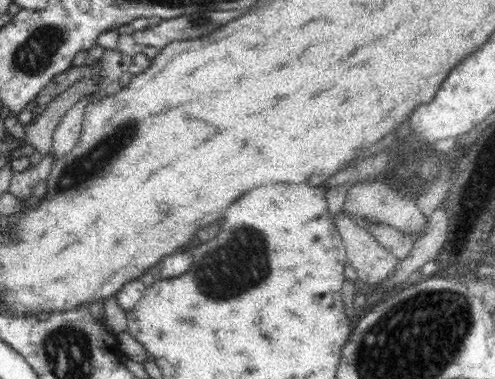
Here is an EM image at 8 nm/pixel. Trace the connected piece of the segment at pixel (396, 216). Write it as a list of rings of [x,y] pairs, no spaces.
[[[367,182],[348,186],[344,207],[347,212],[353,215],[359,215],[362,219],[367,218],[369,221],[379,220],[384,225],[389,225],[399,231],[422,236],[428,227],[428,218],[419,211],[414,201],[403,199],[400,195],[393,192],[392,187],[384,185],[381,182]]]

